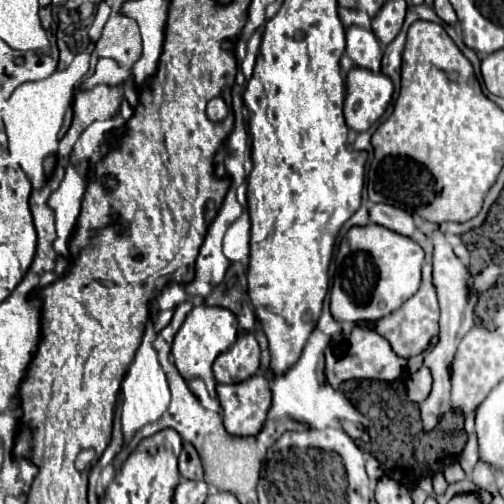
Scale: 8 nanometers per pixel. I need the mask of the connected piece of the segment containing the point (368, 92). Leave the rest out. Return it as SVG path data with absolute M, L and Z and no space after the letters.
M351 68L347 74L347 80L345 80L345 106L343 106L347 126L355 132L369 130L369 126L373 122L377 122L383 116L383 112L387 110L391 96L393 96L393 82L385 74L381 74L381 72L375 74L365 68Z

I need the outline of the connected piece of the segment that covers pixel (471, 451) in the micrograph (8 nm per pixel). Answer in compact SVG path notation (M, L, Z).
M473 432L473 434L469 436L469 440L467 440L465 450L463 450L461 456L459 456L459 464L465 466L465 472L467 472L467 474L471 474L471 472L473 472L473 466L477 464L477 460L479 460L479 446L477 446L477 436L475 436L475 432Z

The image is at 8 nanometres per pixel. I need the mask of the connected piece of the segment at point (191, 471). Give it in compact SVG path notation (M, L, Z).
M183 442L183 450L181 450L181 456L179 456L179 472L181 472L183 478L203 480L201 458L197 456L197 450L189 442Z

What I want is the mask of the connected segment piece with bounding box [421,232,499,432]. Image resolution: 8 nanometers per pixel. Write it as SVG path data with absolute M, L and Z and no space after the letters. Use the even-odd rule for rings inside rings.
M441 232L433 234L433 284L435 284L435 292L441 304L441 320L439 320L439 342L427 352L425 356L425 366L429 366L431 374L433 374L433 388L431 394L427 396L427 400L421 404L421 418L423 418L423 428L427 432L431 432L441 416L451 410L451 382L449 382L449 366L453 362L455 350L461 342L461 338L475 326L475 302L477 296L485 290L489 290L495 280L499 276L499 268L497 266L489 266L485 268L479 276L471 276L467 266L453 254L449 242L443 238Z

